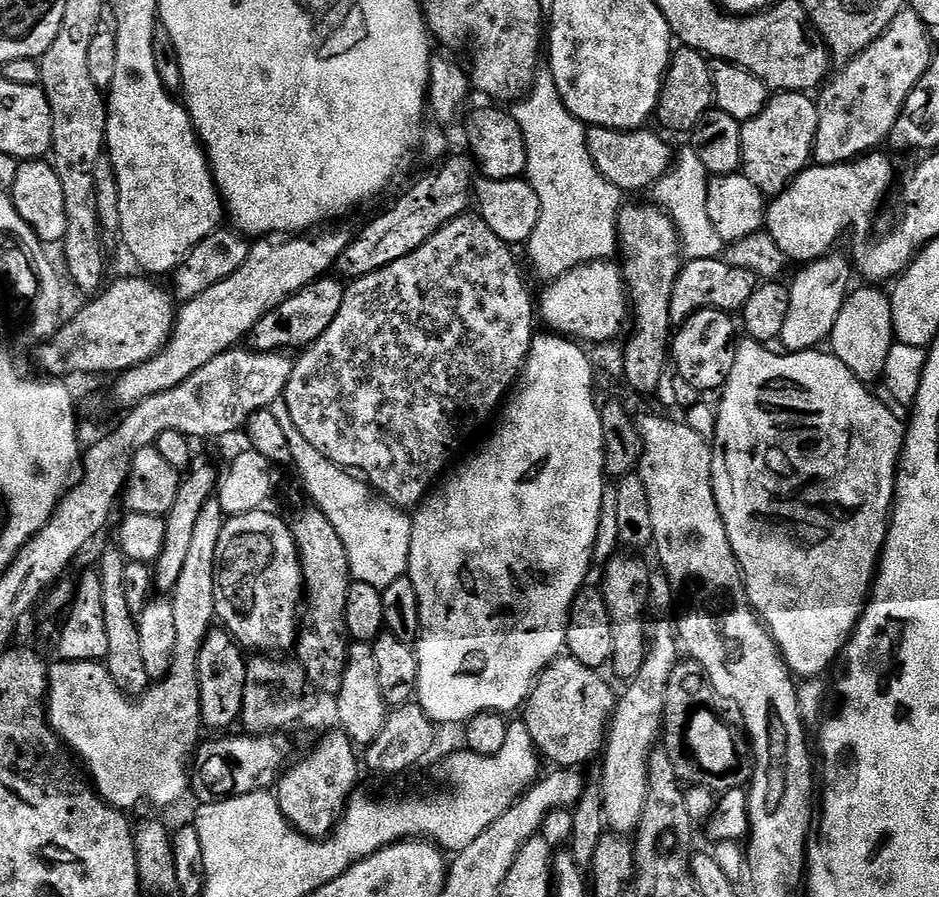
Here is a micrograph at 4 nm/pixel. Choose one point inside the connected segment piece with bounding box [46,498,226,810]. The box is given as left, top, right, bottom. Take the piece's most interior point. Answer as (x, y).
(137, 754)

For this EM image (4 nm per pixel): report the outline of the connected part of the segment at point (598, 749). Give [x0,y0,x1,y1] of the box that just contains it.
[522,654,617,770]

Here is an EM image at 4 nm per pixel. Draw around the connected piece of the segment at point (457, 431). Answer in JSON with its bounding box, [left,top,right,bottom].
[282,214,538,510]

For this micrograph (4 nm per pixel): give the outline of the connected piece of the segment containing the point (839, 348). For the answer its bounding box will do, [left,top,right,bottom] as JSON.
[830,286,894,382]

